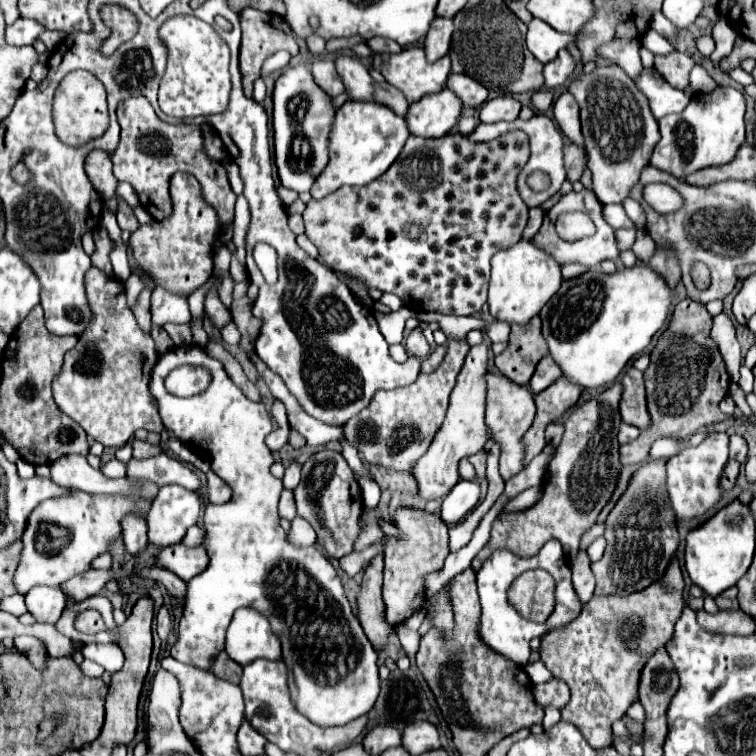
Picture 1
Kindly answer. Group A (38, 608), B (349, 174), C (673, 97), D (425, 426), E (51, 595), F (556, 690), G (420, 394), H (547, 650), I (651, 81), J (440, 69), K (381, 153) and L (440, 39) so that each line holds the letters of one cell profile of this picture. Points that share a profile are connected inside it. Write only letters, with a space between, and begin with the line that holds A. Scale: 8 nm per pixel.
A E
B K
C I
D G
F
H
J
L

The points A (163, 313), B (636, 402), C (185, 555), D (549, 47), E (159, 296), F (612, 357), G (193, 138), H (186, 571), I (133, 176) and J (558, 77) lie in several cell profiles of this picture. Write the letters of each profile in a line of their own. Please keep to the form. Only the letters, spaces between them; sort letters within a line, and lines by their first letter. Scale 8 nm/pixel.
A E
B
C H
D
F
G I
J

